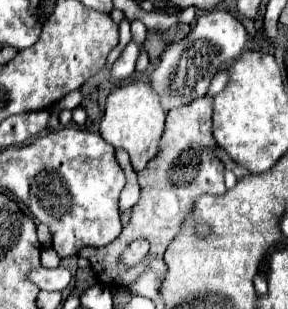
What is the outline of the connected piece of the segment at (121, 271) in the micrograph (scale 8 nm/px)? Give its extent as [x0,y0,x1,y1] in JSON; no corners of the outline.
[79,95,227,287]

